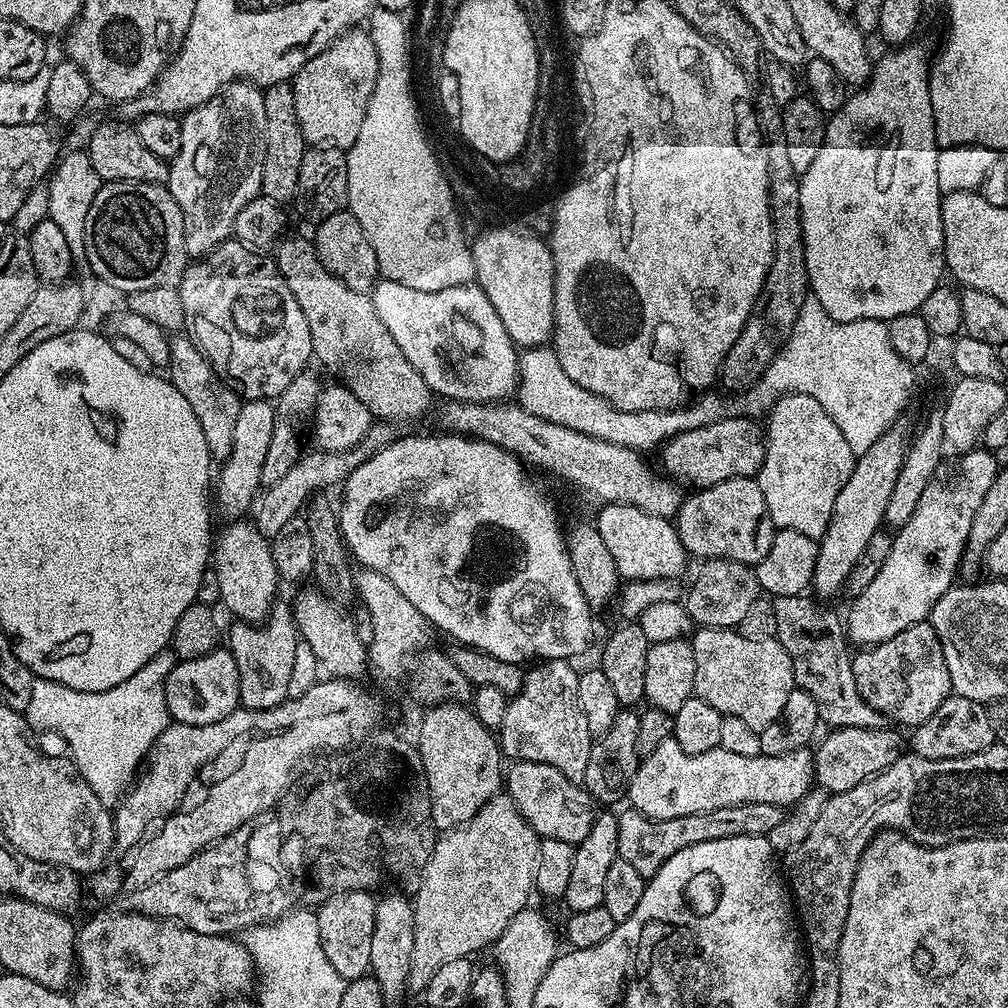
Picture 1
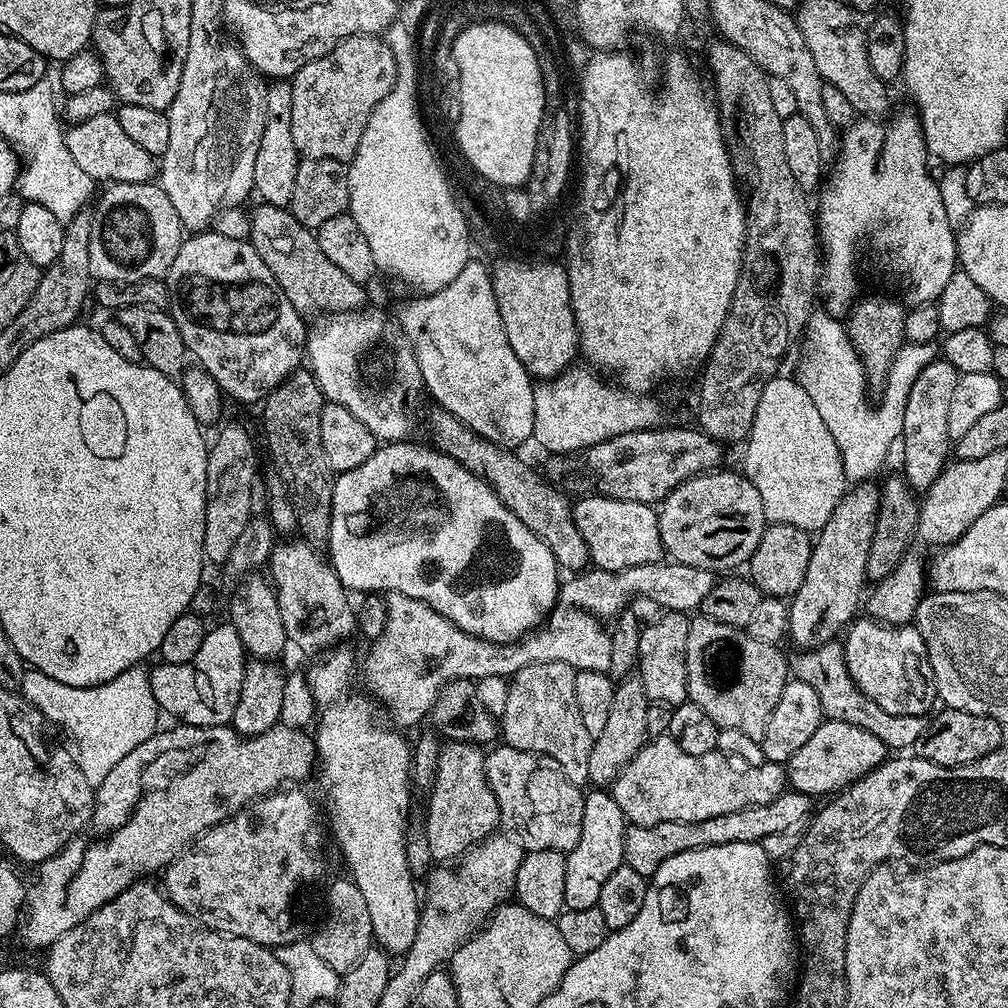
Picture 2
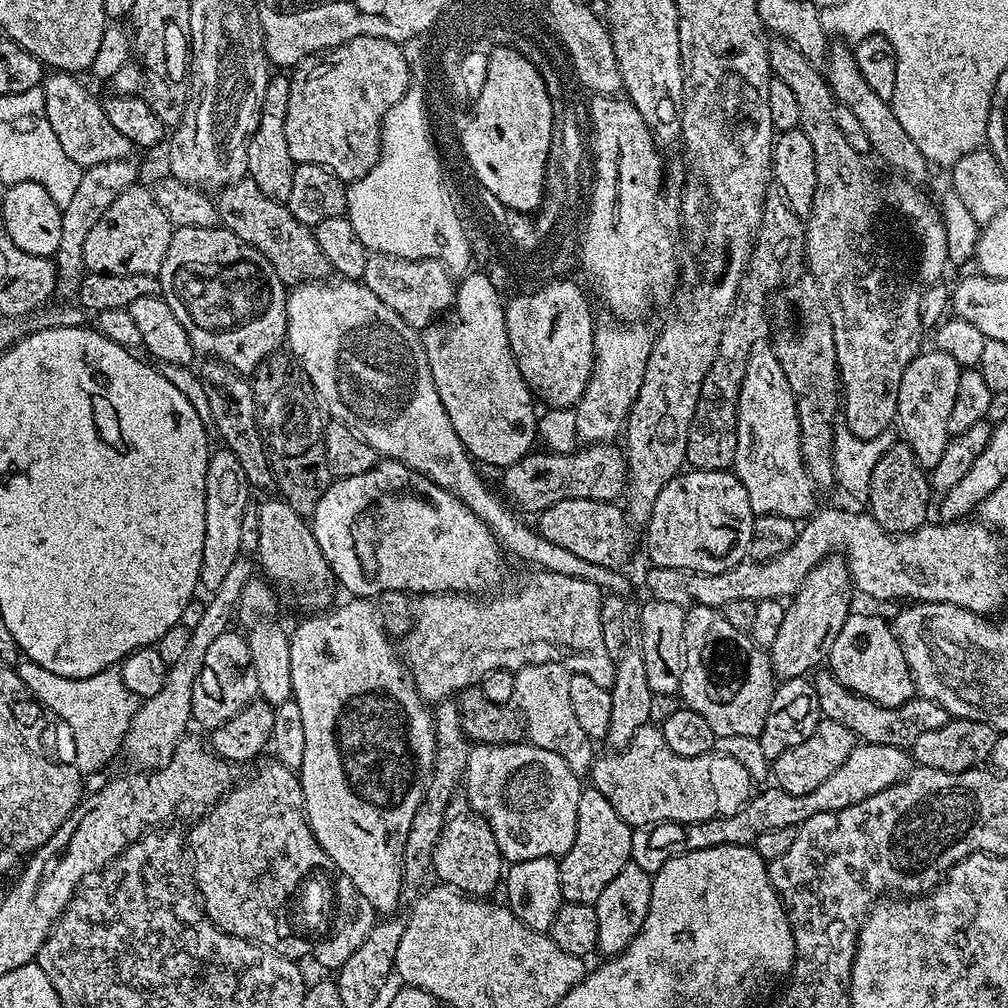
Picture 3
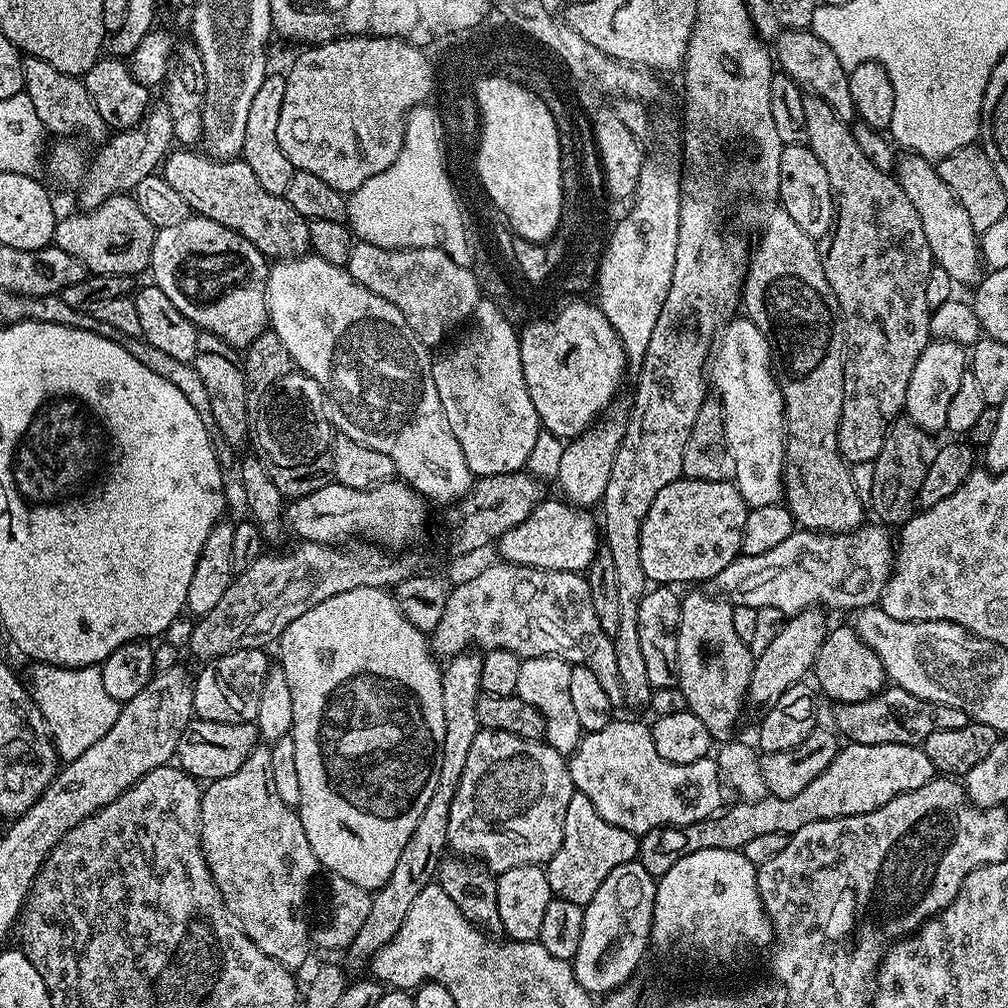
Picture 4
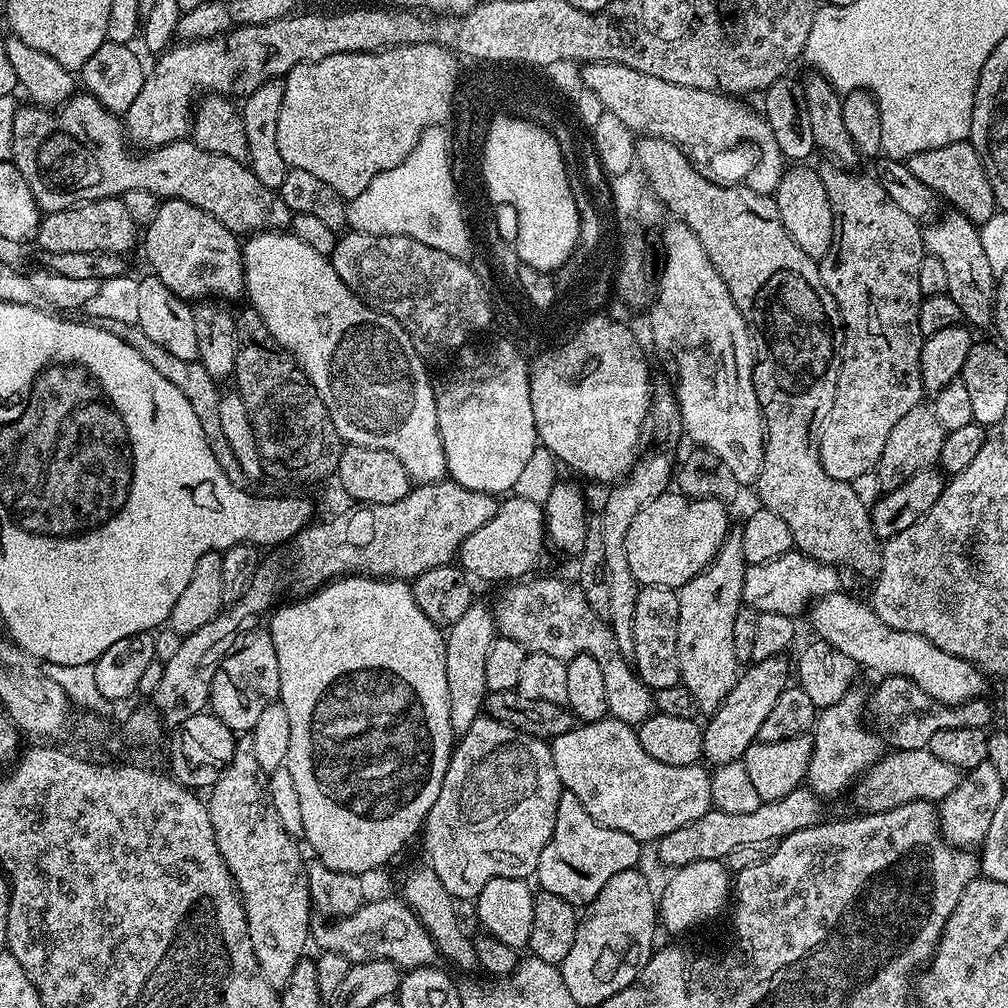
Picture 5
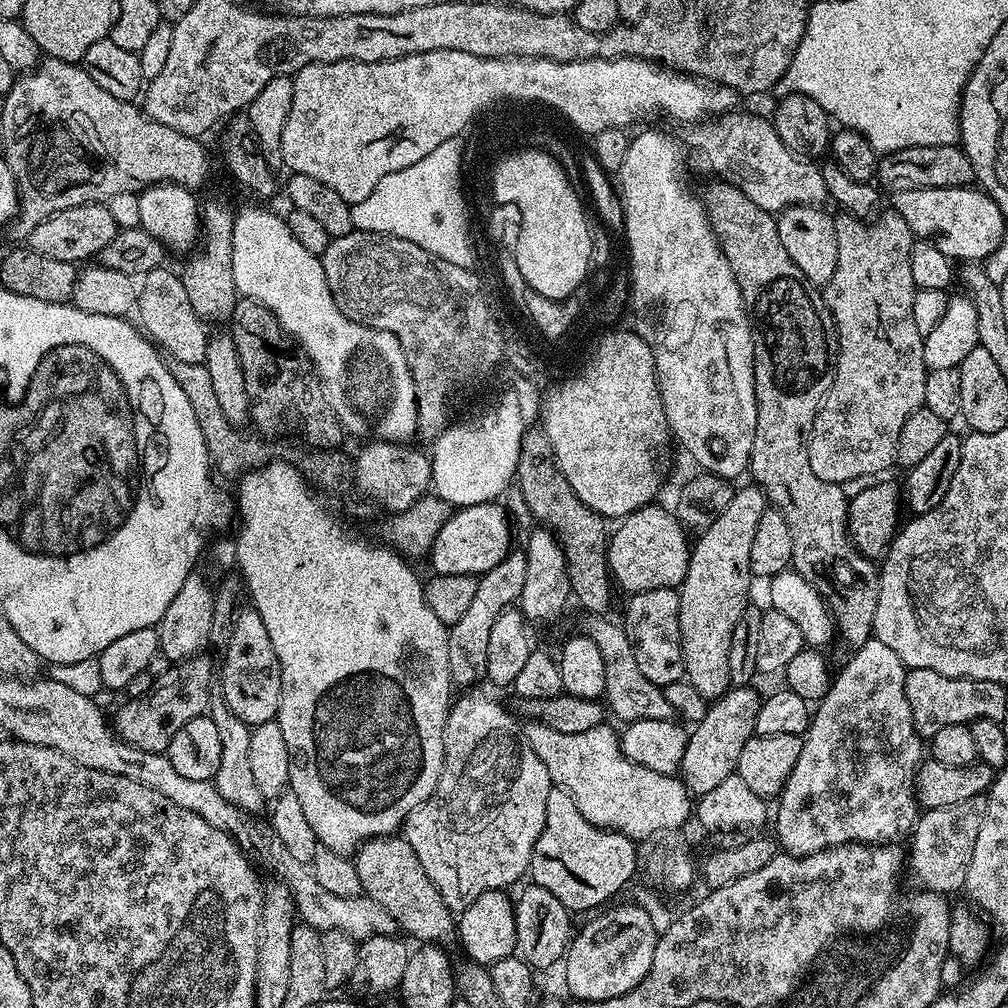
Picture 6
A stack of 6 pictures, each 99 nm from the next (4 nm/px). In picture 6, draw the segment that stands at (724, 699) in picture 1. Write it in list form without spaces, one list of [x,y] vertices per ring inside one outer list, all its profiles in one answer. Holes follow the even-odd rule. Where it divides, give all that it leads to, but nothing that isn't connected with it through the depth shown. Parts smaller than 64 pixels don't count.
[[[755,483],[733,491],[726,510],[695,537],[688,554],[686,578],[680,583],[678,626],[682,634],[684,679],[709,702],[724,695],[732,684],[730,678],[730,637],[738,618],[750,606],[748,591],[754,577],[750,570],[750,549],[762,514],[770,507],[768,497]]]

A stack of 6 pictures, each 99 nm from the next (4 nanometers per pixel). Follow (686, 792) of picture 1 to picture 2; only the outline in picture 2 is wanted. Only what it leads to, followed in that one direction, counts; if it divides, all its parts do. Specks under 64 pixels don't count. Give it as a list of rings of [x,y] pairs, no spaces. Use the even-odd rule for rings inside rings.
[[[670,735],[653,736],[634,754],[634,758],[618,774],[610,786],[614,802],[622,806],[622,814],[629,825],[654,826],[658,822],[702,822],[706,818],[718,818],[718,814],[730,814],[750,806],[758,806],[778,798],[786,790],[786,772],[779,764],[765,762],[762,766],[750,766],[742,758],[727,756],[719,750],[710,754],[686,754]]]

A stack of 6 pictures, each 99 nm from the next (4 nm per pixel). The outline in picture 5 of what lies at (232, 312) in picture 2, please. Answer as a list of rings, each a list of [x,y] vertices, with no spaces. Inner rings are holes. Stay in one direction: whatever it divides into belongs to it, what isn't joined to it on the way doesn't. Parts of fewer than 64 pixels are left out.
[[[171,198],[159,205],[154,218],[143,229],[142,248],[152,263],[151,271],[159,280],[166,282],[174,294],[189,302],[203,302],[219,298],[232,302],[235,296],[243,297],[246,292],[244,274],[244,249],[237,233],[232,232],[218,218]]]

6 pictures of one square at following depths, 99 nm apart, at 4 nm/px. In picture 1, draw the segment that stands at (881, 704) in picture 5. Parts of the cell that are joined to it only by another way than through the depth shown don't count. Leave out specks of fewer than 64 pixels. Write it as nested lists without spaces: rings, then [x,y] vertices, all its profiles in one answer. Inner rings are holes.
[[[808,594],[778,596],[772,600],[772,605],[774,618],[778,618],[775,639],[779,640],[786,654],[790,654],[796,687],[810,694],[810,698],[814,698],[814,703],[818,705],[821,725],[829,729],[885,727],[886,717],[870,707],[862,694],[858,694],[852,656],[846,643],[846,624],[841,613],[839,616],[831,612],[828,606]]]

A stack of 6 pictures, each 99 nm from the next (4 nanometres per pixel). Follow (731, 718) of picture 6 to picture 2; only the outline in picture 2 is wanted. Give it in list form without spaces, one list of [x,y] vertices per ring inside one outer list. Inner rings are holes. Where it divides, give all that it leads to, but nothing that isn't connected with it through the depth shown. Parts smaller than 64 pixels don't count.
[[[872,482],[853,483],[834,506],[830,522],[815,533],[806,578],[802,578],[802,586],[798,586],[788,604],[788,636],[800,644],[796,646],[823,646],[835,641],[857,615],[856,607],[861,607],[866,592],[866,558],[879,509],[879,487]]]

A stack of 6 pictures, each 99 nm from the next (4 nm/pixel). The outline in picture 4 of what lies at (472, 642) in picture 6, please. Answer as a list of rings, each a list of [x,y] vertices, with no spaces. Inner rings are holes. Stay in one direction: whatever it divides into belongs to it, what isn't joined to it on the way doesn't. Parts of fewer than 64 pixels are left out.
[[[474,650],[460,652],[451,657],[441,671],[442,676],[442,714],[446,718],[446,738],[442,738],[442,770],[438,770],[438,786],[434,790],[434,798],[426,802],[426,810],[422,810],[422,818],[418,818],[418,826],[414,826],[414,834],[402,846],[402,855],[394,866],[394,874],[382,887],[375,889],[370,902],[370,914],[362,930],[358,930],[358,938],[346,950],[354,963],[371,961],[376,951],[383,944],[389,944],[402,928],[406,914],[410,914],[410,906],[414,906],[414,898],[422,894],[422,890],[433,883],[440,867],[441,857],[448,848],[448,822],[450,820],[450,802],[458,790],[458,782],[462,782],[462,770],[466,766],[466,758],[470,755],[470,742],[482,730],[478,718],[478,702],[481,693],[482,654]]]

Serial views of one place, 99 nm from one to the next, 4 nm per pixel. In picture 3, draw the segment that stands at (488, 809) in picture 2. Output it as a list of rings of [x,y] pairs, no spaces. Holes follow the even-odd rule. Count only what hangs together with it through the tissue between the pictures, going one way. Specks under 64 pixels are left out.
[[[457,794],[446,806],[446,822],[442,826],[442,838],[438,838],[438,846],[432,855],[432,872],[439,883],[446,884],[450,888],[455,888],[457,892],[462,892],[466,896],[473,898],[491,897],[491,892],[501,887],[502,877],[506,872],[506,861],[500,854],[500,847],[490,830],[490,826],[479,816],[470,806],[467,795]]]

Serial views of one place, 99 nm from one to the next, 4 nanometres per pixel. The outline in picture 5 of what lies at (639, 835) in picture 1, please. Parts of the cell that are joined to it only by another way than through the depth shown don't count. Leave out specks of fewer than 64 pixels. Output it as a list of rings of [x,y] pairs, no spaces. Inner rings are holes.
[[[927,748],[918,750],[892,750],[880,757],[880,761],[871,764],[867,772],[856,781],[850,797],[861,813],[888,812],[906,802],[930,800],[939,802],[950,795],[960,785],[962,773],[959,768],[934,758]],[[801,786],[786,794],[786,798],[761,802],[758,810],[750,810],[750,814],[726,814],[722,810],[712,808],[702,814],[702,818],[694,818],[694,822],[686,822],[686,826],[678,826],[678,830],[670,830],[670,834],[655,841],[656,856],[668,870],[690,866],[690,862],[724,862],[737,846],[771,840],[779,842],[785,836],[817,823],[821,819],[820,804],[821,797],[811,788]]]

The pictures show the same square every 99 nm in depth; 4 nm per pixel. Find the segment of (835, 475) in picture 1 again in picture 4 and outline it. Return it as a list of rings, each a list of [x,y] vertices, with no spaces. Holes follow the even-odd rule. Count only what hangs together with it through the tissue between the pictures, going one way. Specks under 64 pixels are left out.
[[[732,318],[723,325],[722,331],[719,333],[718,339],[714,344],[714,351],[710,356],[710,384],[716,387],[715,395],[720,402],[720,409],[724,412],[724,437],[728,443],[730,454],[734,458],[734,466],[736,467],[736,475],[734,483],[738,491],[742,494],[742,498],[748,503],[749,508],[757,508],[758,506],[770,506],[771,504],[781,503],[784,494],[784,403],[780,394],[780,388],[776,385],[776,377],[772,371],[772,348],[768,345],[768,340],[762,334],[762,330],[758,330],[758,326],[754,326],[754,322],[747,318],[736,320]]]

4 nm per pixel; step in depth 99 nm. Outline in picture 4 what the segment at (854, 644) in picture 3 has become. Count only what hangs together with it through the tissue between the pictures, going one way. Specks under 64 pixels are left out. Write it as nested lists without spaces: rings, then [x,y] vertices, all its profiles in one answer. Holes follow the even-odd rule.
[[[852,626],[833,627],[824,637],[822,646],[816,655],[815,676],[815,687],[821,693],[824,691],[836,704],[853,704],[879,697],[883,693],[880,691],[883,690],[884,684],[886,685],[884,667],[878,654],[874,654],[874,650],[870,650],[870,646],[864,644],[863,640],[856,635],[855,627]]]

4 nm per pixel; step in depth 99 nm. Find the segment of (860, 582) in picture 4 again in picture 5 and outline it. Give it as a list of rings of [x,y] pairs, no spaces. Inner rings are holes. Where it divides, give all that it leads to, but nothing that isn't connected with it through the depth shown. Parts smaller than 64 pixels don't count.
[[[793,550],[774,558],[770,562],[750,564],[744,569],[743,603],[757,612],[773,612],[799,617],[799,612],[811,605],[822,596],[829,596],[831,592],[841,587],[840,576],[835,567],[830,564],[819,564],[799,550]]]

